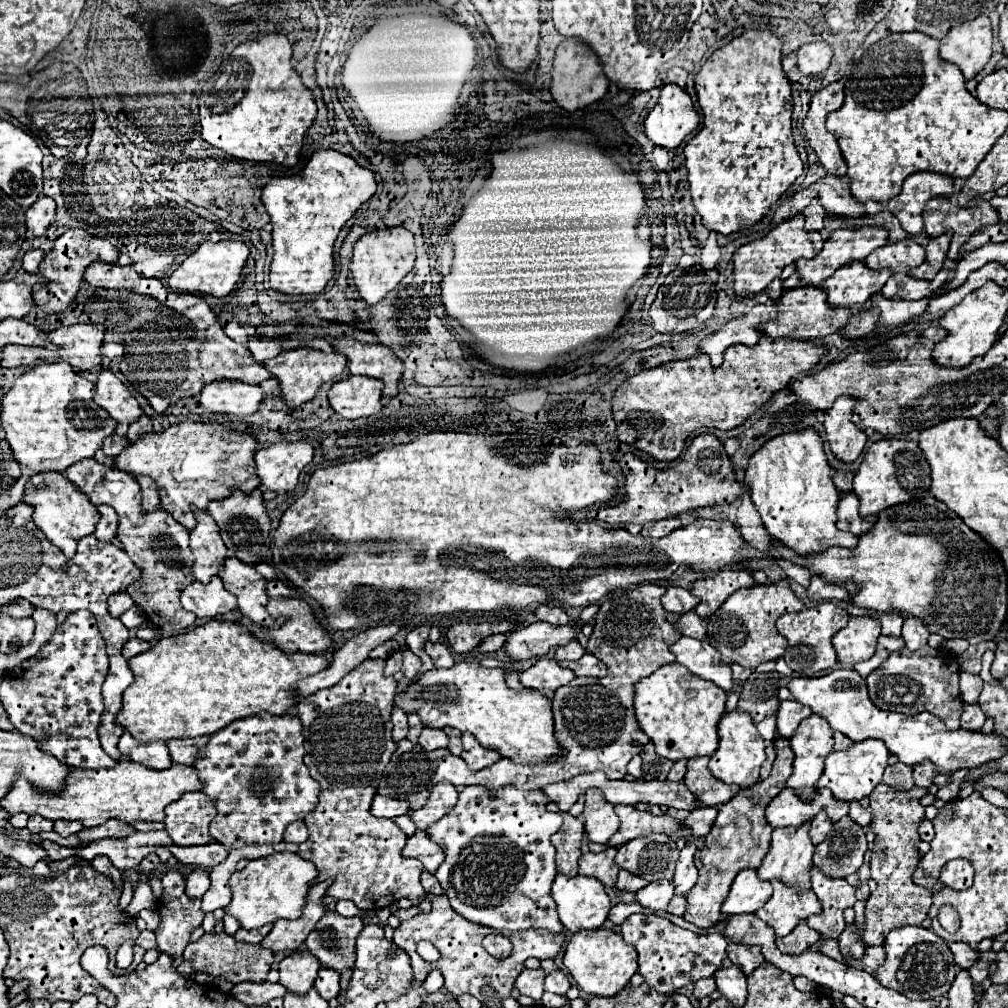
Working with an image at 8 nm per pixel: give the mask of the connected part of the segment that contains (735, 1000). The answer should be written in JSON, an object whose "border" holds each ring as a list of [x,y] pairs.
{"border":[[[736,965],[722,967],[714,973],[718,991],[726,997],[734,1007],[742,1007],[746,1001],[746,975]]]}

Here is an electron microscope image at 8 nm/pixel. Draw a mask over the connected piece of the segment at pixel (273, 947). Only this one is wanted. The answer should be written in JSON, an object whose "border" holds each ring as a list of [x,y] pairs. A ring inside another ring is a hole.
{"border":[[[324,881],[322,885],[314,885],[308,893],[304,911],[298,919],[278,919],[272,927],[272,931],[262,939],[262,947],[270,949],[272,953],[278,951],[296,951],[308,937],[308,933],[316,927],[318,919],[324,915],[324,907],[320,905],[320,899],[326,895],[330,881]]]}

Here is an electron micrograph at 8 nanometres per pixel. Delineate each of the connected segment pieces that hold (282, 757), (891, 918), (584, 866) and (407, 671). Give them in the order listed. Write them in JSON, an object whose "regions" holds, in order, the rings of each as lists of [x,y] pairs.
{"regions":[[[[260,713],[232,721],[226,729],[210,735],[206,747],[200,749],[194,767],[198,769],[200,779],[206,781],[204,793],[212,795],[216,803],[216,817],[210,823],[210,835],[214,841],[226,845],[228,849],[238,849],[250,843],[274,845],[282,841],[282,833],[290,823],[304,821],[304,817],[316,809],[320,785],[310,777],[308,767],[302,763],[302,743],[302,723],[296,715]]],[[[880,783],[866,799],[866,807],[874,815],[872,823],[868,825],[874,833],[870,873],[878,885],[878,889],[866,901],[866,929],[864,929],[866,945],[882,945],[886,935],[896,927],[920,925],[928,917],[928,909],[932,905],[932,893],[926,887],[918,887],[912,883],[912,873],[920,861],[918,843],[922,839],[918,835],[918,827],[924,821],[924,805],[920,803],[920,797],[924,797],[928,789],[920,787],[912,787],[910,791],[888,789],[890,789],[888,785]]],[[[608,847],[604,853],[586,853],[578,861],[578,875],[596,877],[606,887],[614,887],[616,875],[620,871],[620,867],[614,861],[614,857],[616,857],[614,847]]],[[[410,649],[402,653],[404,655],[404,665],[402,665],[402,673],[406,679],[414,679],[418,673],[420,673],[420,667],[422,667],[422,661],[418,655],[414,655]]]]}

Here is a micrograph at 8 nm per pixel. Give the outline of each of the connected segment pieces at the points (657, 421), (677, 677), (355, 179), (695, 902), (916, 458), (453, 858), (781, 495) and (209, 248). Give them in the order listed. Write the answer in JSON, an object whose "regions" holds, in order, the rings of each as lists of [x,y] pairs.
{"regions":[[[[762,337],[756,345],[744,347],[744,345],[732,345],[724,353],[724,363],[720,367],[710,365],[710,357],[696,355],[692,359],[684,361],[670,361],[662,363],[658,367],[646,369],[638,375],[632,375],[626,379],[612,397],[612,413],[616,421],[616,435],[620,443],[626,443],[638,451],[648,453],[656,461],[670,463],[678,459],[678,455],[684,449],[686,439],[692,433],[698,431],[710,431],[710,429],[734,429],[742,425],[762,403],[770,399],[772,393],[784,389],[794,377],[814,367],[824,353],[824,347],[810,345],[810,341],[800,339],[776,339]]],[[[668,663],[650,677],[638,681],[634,711],[642,731],[654,741],[656,753],[670,761],[692,759],[698,755],[712,757],[718,747],[718,721],[724,715],[726,693],[710,681],[694,677],[684,665]]],[[[334,149],[316,151],[300,175],[274,177],[262,189],[262,203],[274,227],[270,287],[288,295],[320,293],[334,273],[332,251],[338,231],[374,193],[374,173]]],[[[776,735],[774,743],[776,743],[776,761],[772,765],[770,777],[758,781],[752,789],[740,789],[736,797],[732,797],[728,803],[720,807],[710,833],[704,837],[704,845],[694,855],[694,863],[698,865],[700,877],[686,895],[688,909],[684,913],[684,919],[698,927],[712,927],[720,919],[720,905],[726,899],[734,877],[744,869],[760,867],[764,855],[768,853],[772,827],[764,819],[764,809],[786,787],[786,779],[792,773],[792,761],[794,761],[794,753],[788,745],[788,739]]],[[[880,439],[866,451],[856,475],[854,491],[860,499],[860,515],[878,515],[882,509],[930,495],[930,467],[916,441]]],[[[470,785],[460,793],[456,807],[426,831],[428,837],[444,849],[446,859],[434,875],[458,915],[472,923],[504,931],[530,927],[548,929],[552,935],[560,935],[564,931],[556,913],[556,903],[550,895],[550,887],[558,873],[554,861],[556,849],[550,843],[550,835],[560,829],[562,815],[548,811],[546,803],[548,797],[542,791],[522,791],[514,787],[486,789],[482,785]]],[[[806,427],[800,431],[790,431],[790,433],[768,439],[750,457],[746,473],[744,473],[744,485],[750,489],[750,497],[756,505],[756,511],[760,513],[762,523],[768,529],[768,533],[774,539],[788,545],[790,549],[794,549],[802,555],[808,555],[808,553],[828,549],[832,545],[856,547],[856,543],[858,543],[858,537],[854,537],[852,533],[844,533],[836,527],[836,505],[840,499],[840,491],[836,489],[832,475],[834,475],[834,469],[826,461],[824,445],[822,445],[818,431],[814,427]]],[[[206,241],[202,243],[186,261],[178,265],[178,269],[168,277],[168,285],[176,293],[196,293],[196,295],[214,295],[226,297],[240,279],[242,267],[248,259],[248,245],[242,241]]]]}

